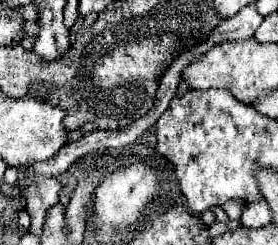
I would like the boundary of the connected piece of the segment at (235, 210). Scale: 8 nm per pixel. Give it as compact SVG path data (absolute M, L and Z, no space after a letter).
M229 200L229 202L227 202L227 204L223 204L221 208L227 212L227 216L229 216L231 220L239 220L239 216L241 216L241 212L243 212L245 204L243 204L241 200Z

